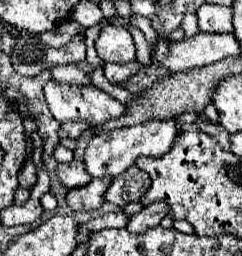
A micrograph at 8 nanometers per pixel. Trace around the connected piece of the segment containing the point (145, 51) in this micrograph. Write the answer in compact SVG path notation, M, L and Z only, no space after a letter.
M127 24L125 27L132 35L136 47L136 58L143 65L143 69L152 65L150 56L151 47L145 39L144 34L135 26Z

